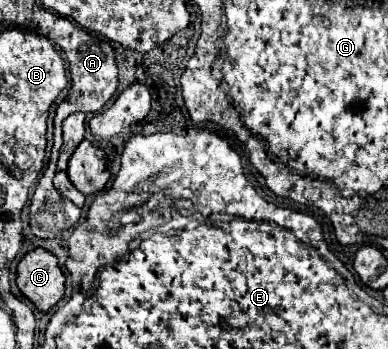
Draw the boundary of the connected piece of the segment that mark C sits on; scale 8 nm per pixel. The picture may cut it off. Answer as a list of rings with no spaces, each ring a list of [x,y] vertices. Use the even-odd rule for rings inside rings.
[[[42,248],[28,252],[20,260],[16,284],[40,312],[48,312],[64,296],[64,274],[58,260]]]

